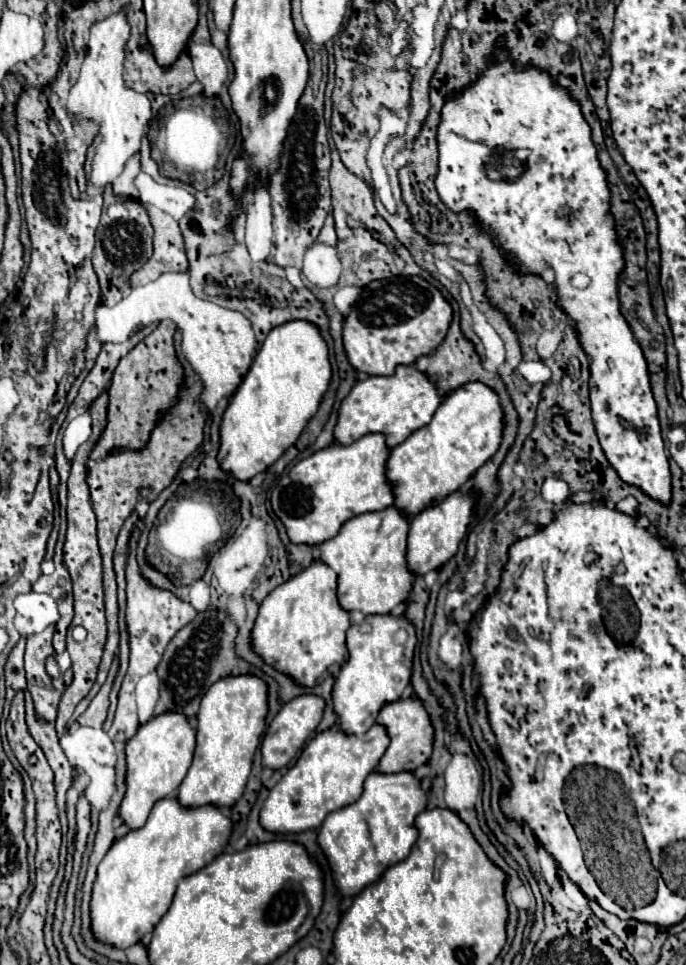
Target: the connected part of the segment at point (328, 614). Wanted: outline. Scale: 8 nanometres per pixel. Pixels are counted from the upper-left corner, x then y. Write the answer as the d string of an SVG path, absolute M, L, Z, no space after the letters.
M315 560L311 566L291 576L287 582L277 586L267 598L261 602L259 616L253 628L253 648L259 652L265 662L273 664L277 670L289 674L297 684L315 686L323 682L327 676L339 672L339 668L347 662L349 652L345 646L345 632L351 626L351 614L341 608L337 600L337 572L329 568L323 560Z

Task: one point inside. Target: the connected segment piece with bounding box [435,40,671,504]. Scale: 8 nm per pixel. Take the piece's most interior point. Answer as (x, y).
(557, 212)

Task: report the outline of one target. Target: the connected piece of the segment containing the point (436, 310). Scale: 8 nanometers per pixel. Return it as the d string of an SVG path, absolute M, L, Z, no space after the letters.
M395 276L387 280L375 280L361 290L361 296L353 304L343 326L343 344L351 366L371 376L391 376L399 364L415 364L419 356L431 354L445 338L453 318L453 308L441 294L441 290L429 284L421 276Z

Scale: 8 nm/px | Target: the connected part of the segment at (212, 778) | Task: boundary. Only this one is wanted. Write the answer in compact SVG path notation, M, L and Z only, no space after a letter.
M255 674L223 676L223 680L211 684L197 712L197 748L193 764L177 794L183 806L233 806L241 798L251 772L253 754L265 730L267 710L267 684Z

